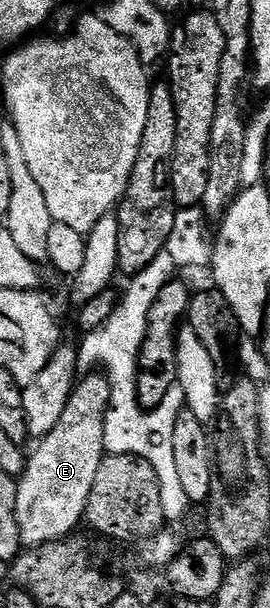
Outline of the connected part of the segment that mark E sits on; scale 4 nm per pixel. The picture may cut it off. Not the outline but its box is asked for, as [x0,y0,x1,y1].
[16,375,111,549]

